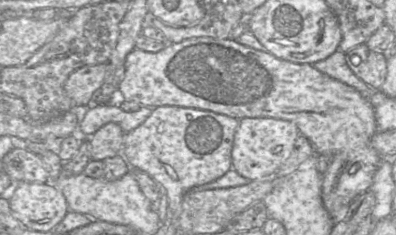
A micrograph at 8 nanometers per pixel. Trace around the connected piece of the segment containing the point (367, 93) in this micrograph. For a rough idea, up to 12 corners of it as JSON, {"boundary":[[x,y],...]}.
{"boundary":[[339,50],[312,65],[329,77],[353,87],[366,99],[378,90],[347,65]]}

